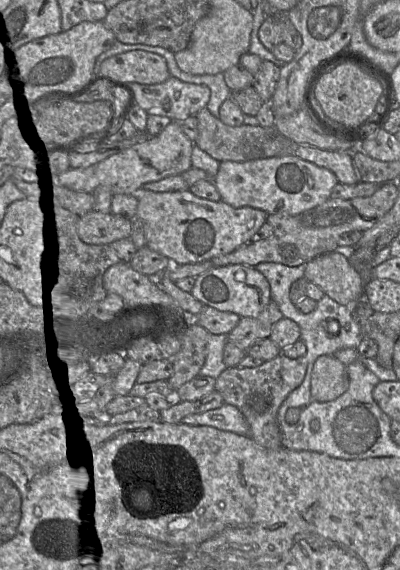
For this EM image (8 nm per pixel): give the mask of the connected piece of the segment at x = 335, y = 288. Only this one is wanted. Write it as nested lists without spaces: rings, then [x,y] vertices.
[[[337,251],[306,263],[304,277],[341,305],[356,302],[363,294],[363,280],[349,260]]]

